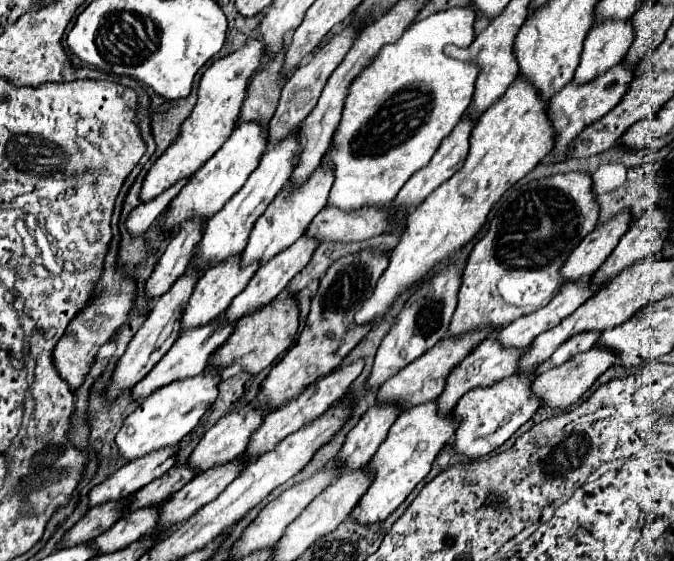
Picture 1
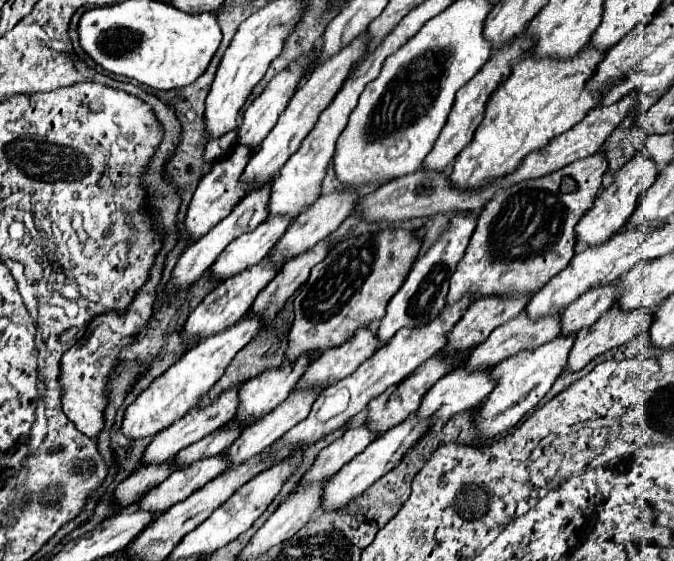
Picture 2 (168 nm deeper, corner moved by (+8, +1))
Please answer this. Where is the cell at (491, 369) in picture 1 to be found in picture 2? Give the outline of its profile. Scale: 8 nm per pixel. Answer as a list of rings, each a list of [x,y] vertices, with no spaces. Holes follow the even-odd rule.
[[[520,312],[516,318],[504,322],[502,326],[498,326],[498,328],[490,334],[490,338],[488,338],[486,342],[482,342],[480,346],[476,346],[474,352],[470,354],[466,366],[472,368],[472,370],[476,370],[476,368],[480,368],[480,366],[498,364],[498,362],[502,362],[502,360],[506,360],[506,358],[518,354],[520,350],[532,350],[532,348],[536,348],[536,346],[542,346],[542,344],[554,340],[554,338],[560,334],[560,328],[562,328],[560,320],[562,320],[560,314],[550,314],[550,318],[538,318],[538,322],[534,322],[532,318],[526,318],[526,312]]]

